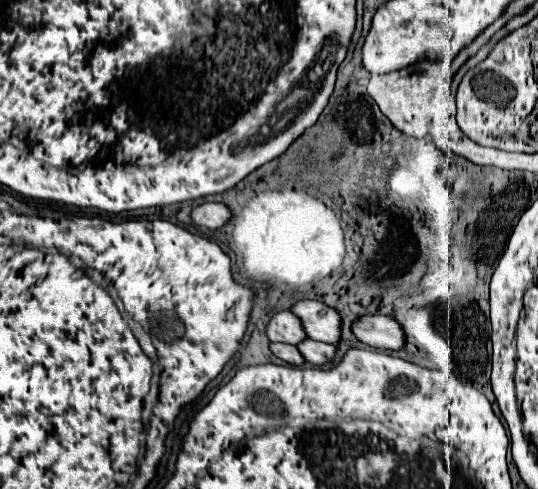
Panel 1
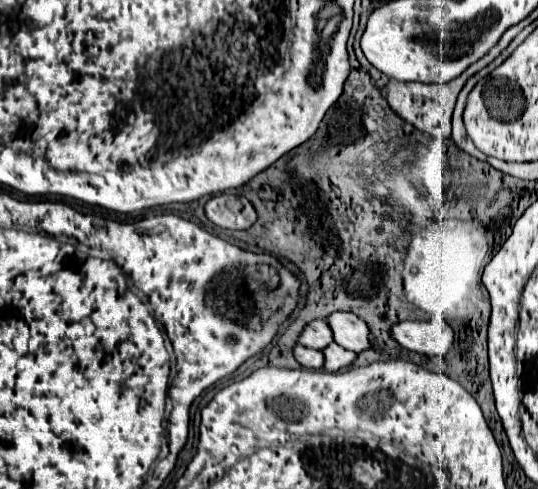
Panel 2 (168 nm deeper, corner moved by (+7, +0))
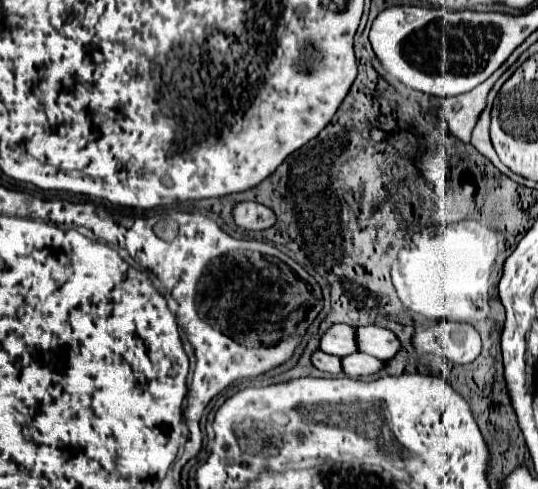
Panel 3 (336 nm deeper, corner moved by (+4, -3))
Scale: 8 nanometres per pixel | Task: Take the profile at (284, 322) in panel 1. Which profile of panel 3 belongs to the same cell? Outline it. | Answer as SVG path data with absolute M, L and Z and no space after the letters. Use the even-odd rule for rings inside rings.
M332 325L322 335L318 347L336 357L346 357L350 353L356 353L358 349L354 341L354 329L350 325Z

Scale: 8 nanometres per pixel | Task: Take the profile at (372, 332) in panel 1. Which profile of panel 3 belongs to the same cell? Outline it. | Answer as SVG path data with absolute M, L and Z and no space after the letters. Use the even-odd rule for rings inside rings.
M440 321L426 329L416 329L412 345L418 353L440 355L452 363L472 363L480 351L480 335L468 323Z

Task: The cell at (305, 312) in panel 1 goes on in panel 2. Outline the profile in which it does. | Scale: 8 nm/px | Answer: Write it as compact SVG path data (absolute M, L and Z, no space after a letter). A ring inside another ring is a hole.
M333 312L333 316L329 316L327 322L333 328L333 336L339 346L357 354L373 346L371 330L363 318L351 312Z

